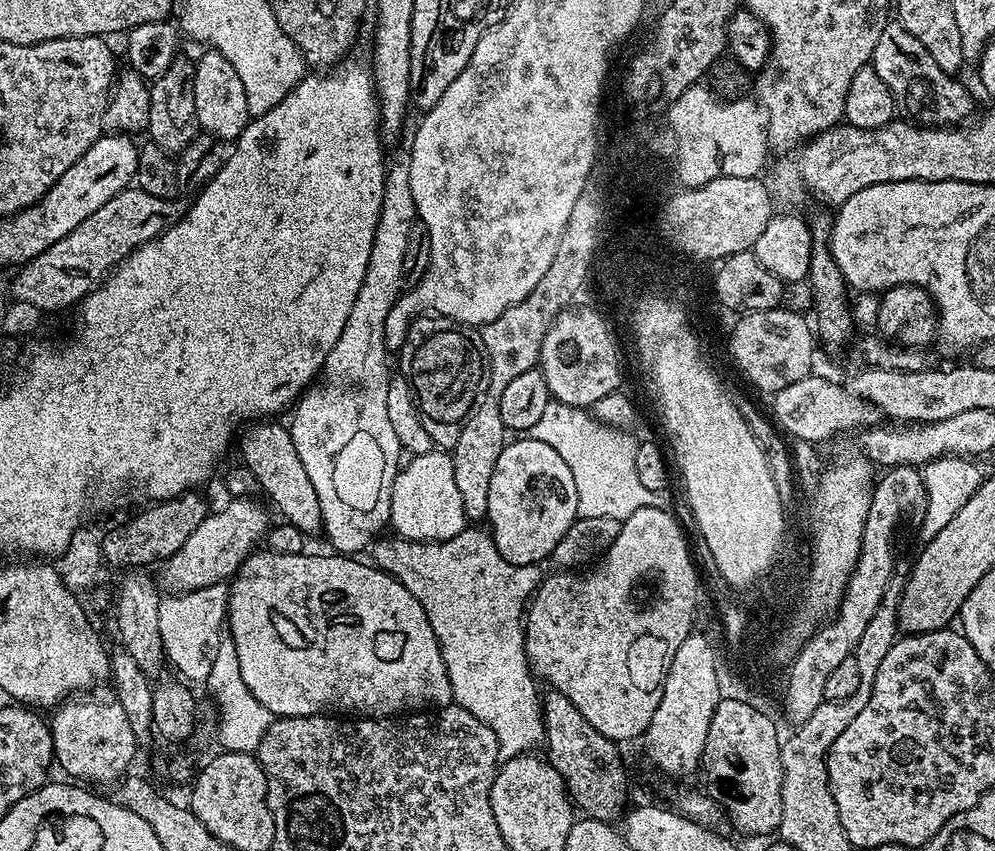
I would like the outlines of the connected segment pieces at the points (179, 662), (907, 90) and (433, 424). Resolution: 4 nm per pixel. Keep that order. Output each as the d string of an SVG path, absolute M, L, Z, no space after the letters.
M215 584L200 590L165 595L159 604L158 630L165 659L178 670L177 675L195 684L205 683L218 654L218 642L224 632L229 587Z
M889 22L882 30L882 38L878 38L878 46L874 46L870 66L890 86L890 94L894 94L896 107L904 112L909 121L920 126L956 126L967 121L973 115L972 96L964 89L960 78L953 78L934 63L934 58L926 54L926 46L910 34L899 22Z
M425 314L413 320L398 359L403 379L412 387L422 426L426 426L433 445L440 450L455 448L478 393L488 383L488 355L479 331L470 324Z

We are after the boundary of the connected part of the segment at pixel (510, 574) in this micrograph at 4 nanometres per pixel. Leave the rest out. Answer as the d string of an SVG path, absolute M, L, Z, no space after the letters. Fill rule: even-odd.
M468 526L448 541L380 538L371 549L371 559L375 567L402 582L402 586L406 586L406 590L418 598L422 610L426 610L426 618L430 618L430 626L442 650L442 662L446 662L453 701L459 707L470 710L478 722L486 722L486 726L494 730L494 738L498 738L500 743L501 757L522 756L531 753L535 749L532 747L544 740L542 696L539 691L536 693L537 681L524 649L522 623L526 616L526 605L540 587L542 572L534 564L506 562L506 558L498 554L491 535L487 531L479 532L476 528L479 527Z

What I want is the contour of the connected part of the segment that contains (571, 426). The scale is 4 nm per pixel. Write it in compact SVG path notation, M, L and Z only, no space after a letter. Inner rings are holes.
M552 400L546 406L542 418L533 426L530 436L538 442L546 442L570 466L574 474L574 486L578 490L579 518L614 518L623 521L634 510L663 508L665 498L659 492L646 490L638 478L636 465L637 441L632 440L631 431L613 428L592 415L591 411Z

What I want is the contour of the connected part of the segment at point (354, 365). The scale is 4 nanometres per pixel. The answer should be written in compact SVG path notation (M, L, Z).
M402 150L393 162L391 159L386 170L388 177L384 183L384 211L378 218L374 246L370 250L370 266L366 266L366 278L358 290L358 298L354 298L350 318L346 318L346 327L342 329L342 338L338 338L334 350L330 350L324 363L322 374L328 382L321 388L311 387L301 395L294 405L296 413L290 423L298 458L302 458L302 466L322 506L323 535L328 535L329 542L336 547L333 549L340 554L360 554L364 547L367 549L383 533L382 528L389 525L393 484L399 471L398 454L401 446L397 434L390 427L390 417L386 415L390 353L384 337L384 323L386 314L390 314L394 302L402 295L406 246L413 221L417 219L414 198L410 194L409 170L408 152Z

